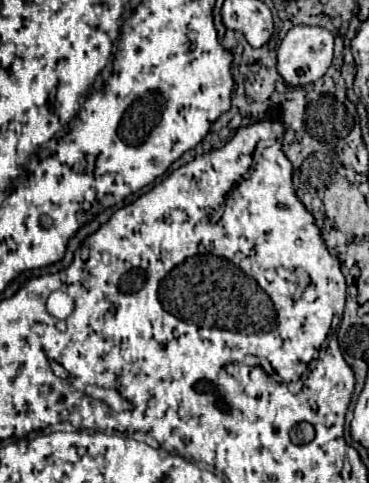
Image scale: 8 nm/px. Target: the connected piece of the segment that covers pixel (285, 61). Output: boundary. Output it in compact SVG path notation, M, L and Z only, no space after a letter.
M293 26L277 48L277 72L293 86L319 80L333 60L333 34L321 26Z

